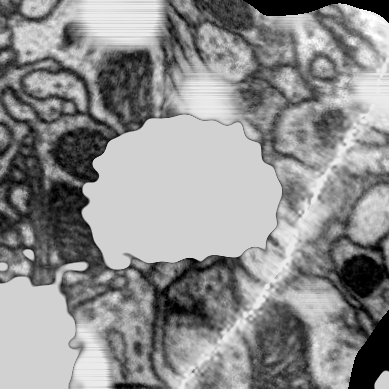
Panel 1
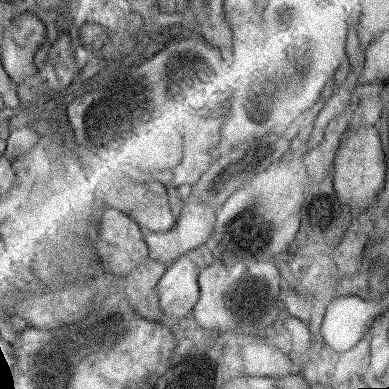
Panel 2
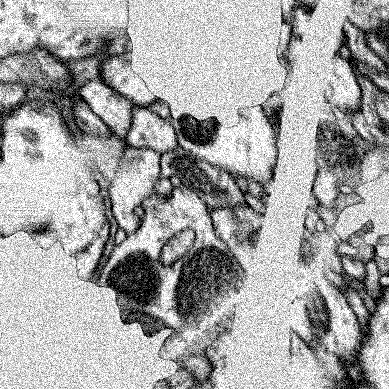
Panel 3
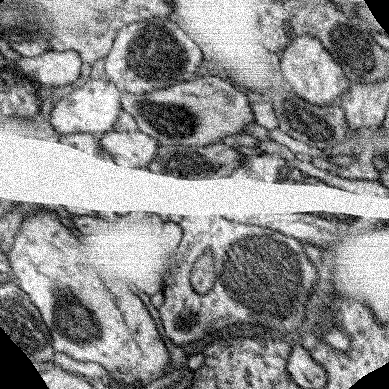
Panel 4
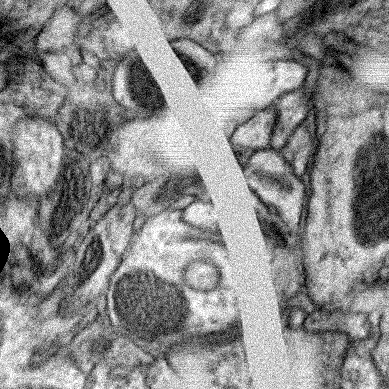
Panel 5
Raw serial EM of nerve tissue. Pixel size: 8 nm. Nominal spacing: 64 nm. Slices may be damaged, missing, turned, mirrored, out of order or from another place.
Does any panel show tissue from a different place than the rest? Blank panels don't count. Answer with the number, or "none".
none

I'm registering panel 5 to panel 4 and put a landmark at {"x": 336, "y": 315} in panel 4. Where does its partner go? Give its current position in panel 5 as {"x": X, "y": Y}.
{"x": 117, "y": 354}

